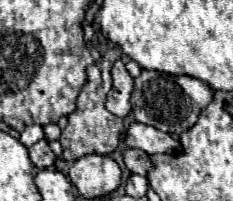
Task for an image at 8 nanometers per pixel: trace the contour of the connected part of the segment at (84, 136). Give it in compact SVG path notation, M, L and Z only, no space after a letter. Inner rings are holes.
M112 48L102 56L100 62L96 62L88 68L88 82L84 84L84 88L78 96L78 102L76 102L76 110L68 116L68 126L62 130L62 136L60 136L60 144L64 148L64 152L60 156L62 160L74 162L88 154L112 154L112 150L120 144L122 134L124 134L124 120L110 114L104 106L108 88L112 84L110 72L112 72L114 62L120 58L120 54L122 54L120 48Z

